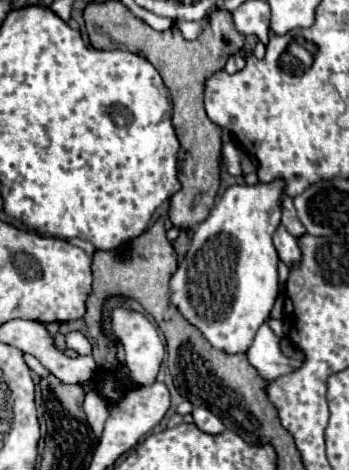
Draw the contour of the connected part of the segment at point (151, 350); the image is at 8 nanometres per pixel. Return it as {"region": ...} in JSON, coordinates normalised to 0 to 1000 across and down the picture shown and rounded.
{"region":[[[344,653],[344,657],[327,657],[327,666],[321,666],[321,709],[361,743],[361,777],[378,789],[378,811],[390,819],[441,815],[453,785],[464,777],[464,760],[470,760],[470,734],[458,726],[447,696],[407,666]]]}

